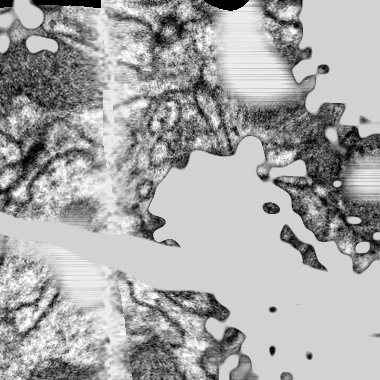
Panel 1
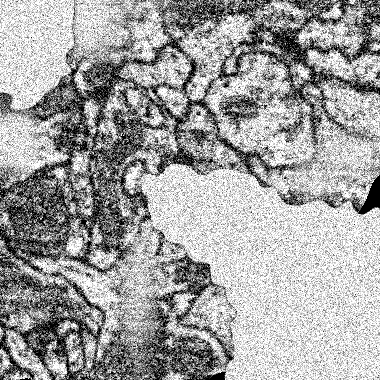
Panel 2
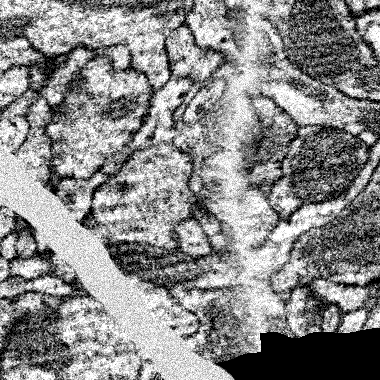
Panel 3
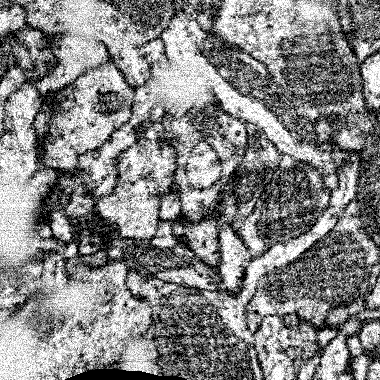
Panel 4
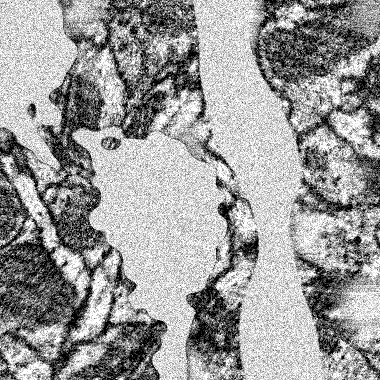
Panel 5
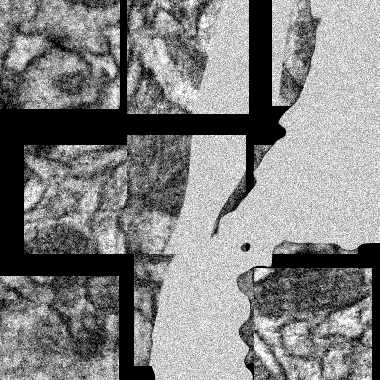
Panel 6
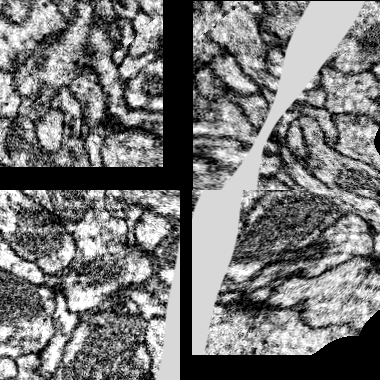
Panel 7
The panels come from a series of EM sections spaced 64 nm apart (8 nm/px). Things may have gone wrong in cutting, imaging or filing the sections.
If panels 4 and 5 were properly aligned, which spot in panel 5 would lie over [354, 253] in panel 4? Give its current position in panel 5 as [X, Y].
[3, 265]

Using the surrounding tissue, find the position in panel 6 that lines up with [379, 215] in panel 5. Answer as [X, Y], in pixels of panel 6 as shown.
[38, 170]

